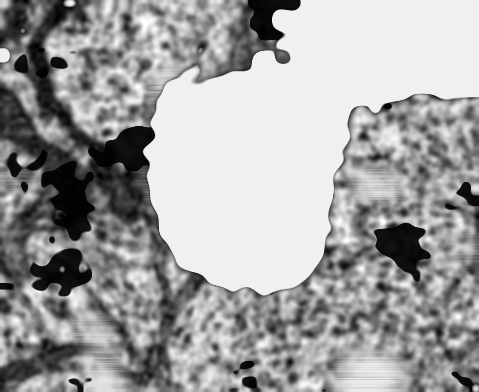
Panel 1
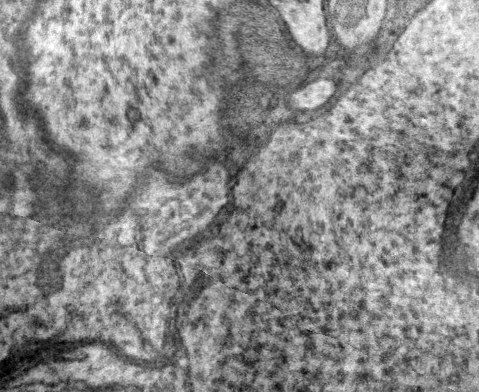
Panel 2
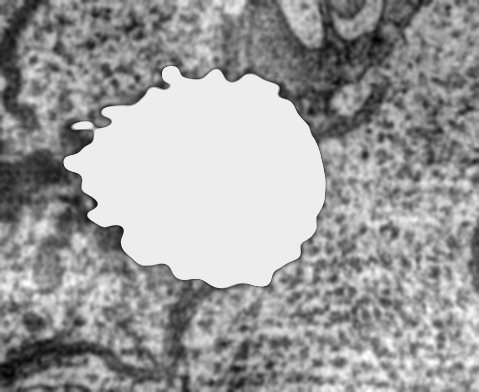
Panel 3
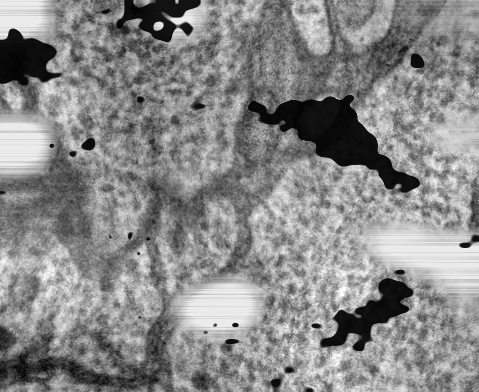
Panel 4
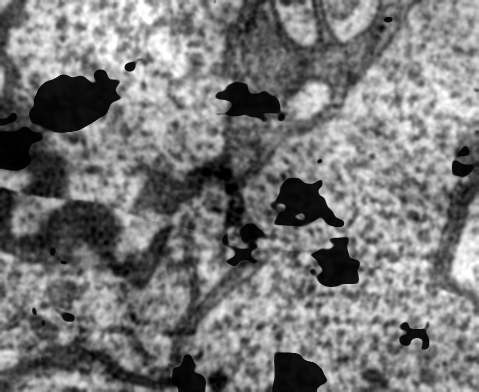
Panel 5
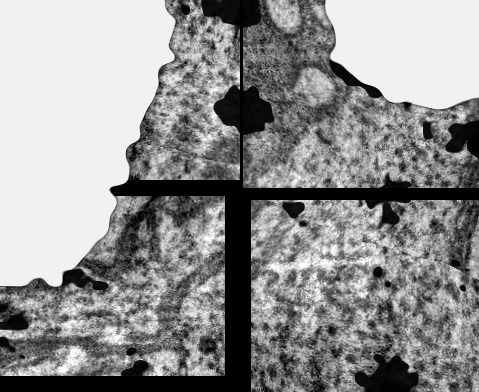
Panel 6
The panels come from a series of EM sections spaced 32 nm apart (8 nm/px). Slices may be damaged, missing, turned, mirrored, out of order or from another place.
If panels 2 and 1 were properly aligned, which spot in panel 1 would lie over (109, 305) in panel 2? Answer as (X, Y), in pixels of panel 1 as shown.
(93, 310)

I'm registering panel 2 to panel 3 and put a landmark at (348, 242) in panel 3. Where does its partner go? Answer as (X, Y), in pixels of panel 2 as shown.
(305, 241)

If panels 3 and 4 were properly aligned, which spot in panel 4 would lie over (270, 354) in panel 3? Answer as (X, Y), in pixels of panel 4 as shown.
(247, 377)

